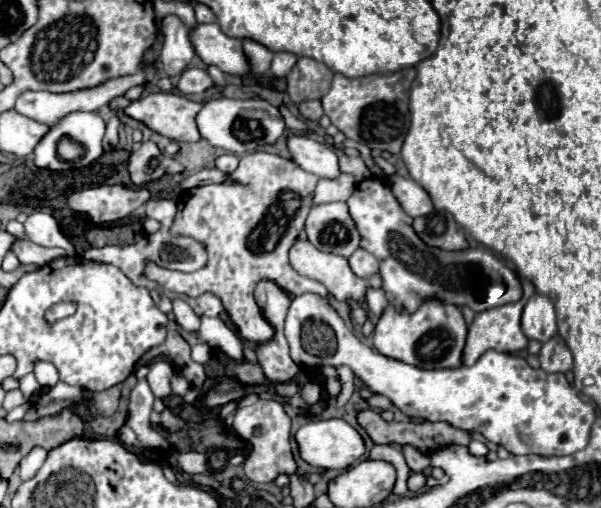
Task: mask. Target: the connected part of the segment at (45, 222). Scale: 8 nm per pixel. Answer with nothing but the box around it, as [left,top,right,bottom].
[24,212,76,256]

